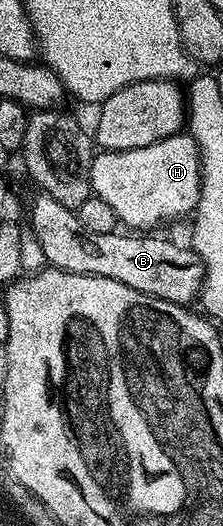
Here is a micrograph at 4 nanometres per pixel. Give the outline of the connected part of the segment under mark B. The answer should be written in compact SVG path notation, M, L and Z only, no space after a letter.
M39 192L38 198L30 205L30 229L36 242L40 243L41 250L46 256L47 266L55 269L63 269L69 273L87 273L93 277L107 277L116 279L116 283L124 283L124 287L132 287L141 293L147 293L149 297L159 297L168 303L189 306L190 300L197 298L202 292L202 280L206 274L204 263L193 249L177 245L174 241L165 241L158 235L135 235L130 231L115 231L96 235L87 233L80 223L75 210L64 207L62 203L56 203L48 194Z

